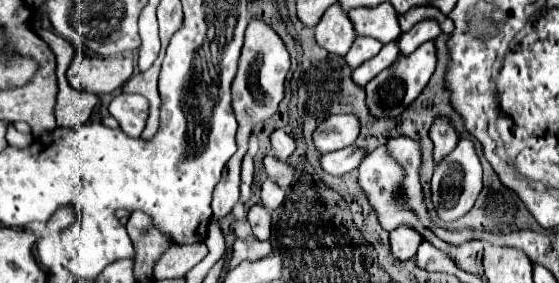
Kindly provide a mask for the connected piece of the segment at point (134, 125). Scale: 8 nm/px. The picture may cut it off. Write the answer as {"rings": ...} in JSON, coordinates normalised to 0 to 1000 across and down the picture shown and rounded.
{"rings":[[[213,329],[195,371],[195,399],[213,428],[227,477],[252,484],[267,413],[267,357],[256,336]]]}

